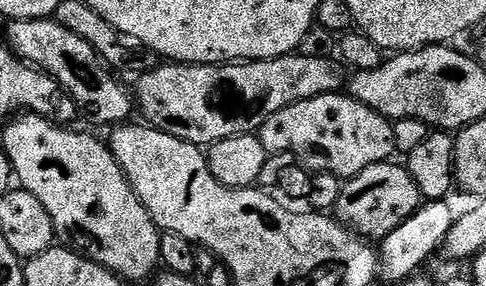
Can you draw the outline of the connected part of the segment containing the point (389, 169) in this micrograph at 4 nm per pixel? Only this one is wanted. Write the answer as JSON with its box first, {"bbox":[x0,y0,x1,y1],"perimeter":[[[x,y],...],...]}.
{"bbox":[333,162,421,242],"perimeter":[[[384,162],[374,164],[361,174],[352,176],[340,187],[339,200],[335,203],[333,212],[340,224],[360,238],[371,242],[381,242],[401,222],[405,222],[419,209],[421,197],[413,178],[402,163]]]}

